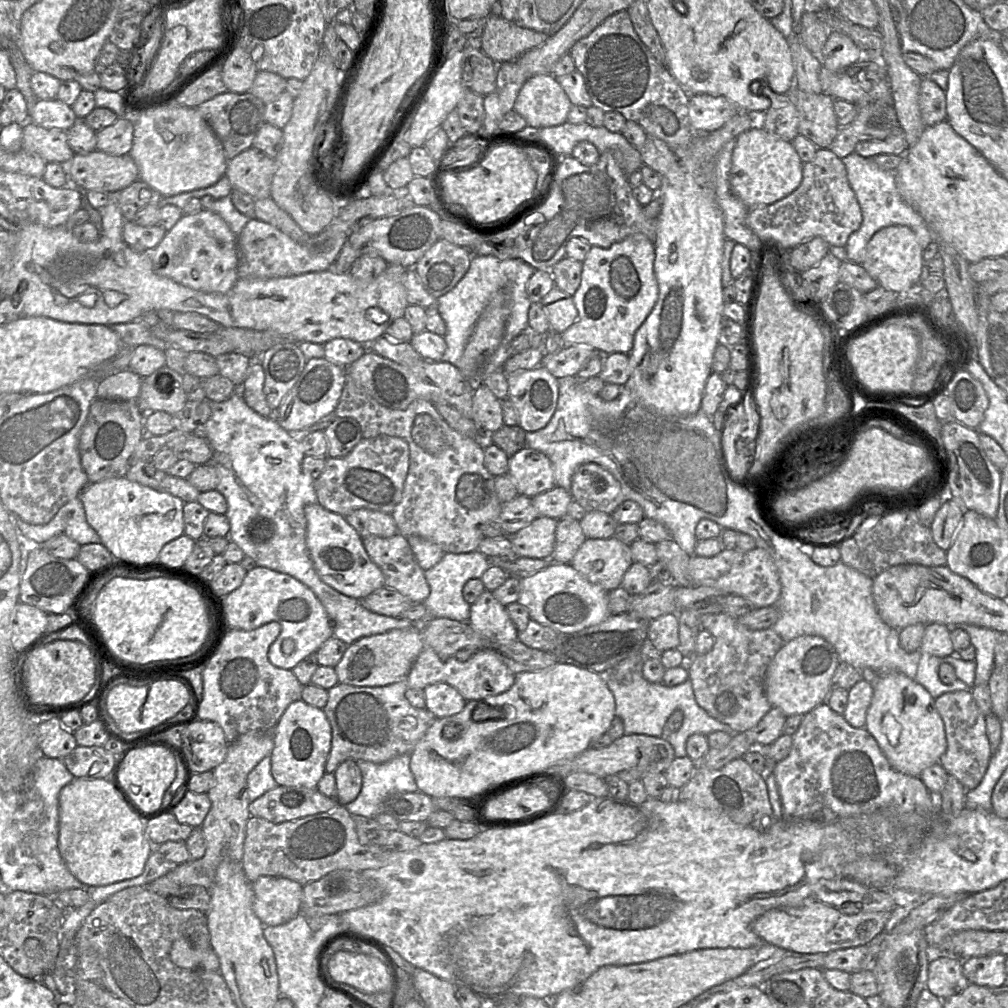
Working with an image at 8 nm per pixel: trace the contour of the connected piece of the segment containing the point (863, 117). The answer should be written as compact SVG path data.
M870 103L859 106L855 119L848 126L840 127L829 149L842 159L855 152L858 142L883 140L900 128L893 105Z

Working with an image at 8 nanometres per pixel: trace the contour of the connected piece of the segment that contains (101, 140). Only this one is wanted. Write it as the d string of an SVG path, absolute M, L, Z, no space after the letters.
M118 117L112 125L97 132L96 150L115 156L129 154L133 135L134 125L131 118Z

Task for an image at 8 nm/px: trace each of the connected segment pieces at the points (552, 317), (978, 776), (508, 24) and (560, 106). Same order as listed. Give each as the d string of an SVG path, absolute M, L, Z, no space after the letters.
M554 286L540 301L550 323L551 330L556 333L566 331L577 318L577 309L573 296Z
M970 689L944 693L934 699L934 704L942 719L946 738L946 750L938 763L966 790L972 790L981 782L991 758L985 716L976 705Z
M492 13L486 19L484 33L478 41L478 46L499 65L541 46L548 37L544 33L520 27L515 21L508 21L498 13Z
M539 74L527 79L517 96L514 110L525 119L528 126L541 129L565 123L572 105L554 75Z

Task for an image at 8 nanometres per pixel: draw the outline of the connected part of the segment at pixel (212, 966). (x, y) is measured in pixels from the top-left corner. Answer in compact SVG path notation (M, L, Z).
M177 939L170 950L171 961L182 969L219 972L220 961L212 948L197 949L187 939Z

